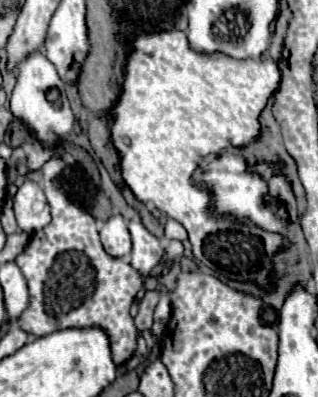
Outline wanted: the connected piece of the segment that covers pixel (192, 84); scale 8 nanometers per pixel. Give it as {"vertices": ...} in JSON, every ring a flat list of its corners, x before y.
{"vertices":[[178,29,156,33,138,31,130,45,132,51,126,57,122,93,118,101,104,113,104,117,110,121,110,139,120,155,120,173,126,187,138,201,154,203,162,213,184,225,192,243,194,259,208,269,226,271,226,275,216,275,224,283,254,281,268,291,272,281,272,255,282,249,286,239,278,233,258,229,256,225,214,219,208,211,212,201,208,191,194,187,190,177,202,157,258,139,260,111,280,85,278,65,270,57,238,61,222,53,196,53,190,49,186,33]]}

